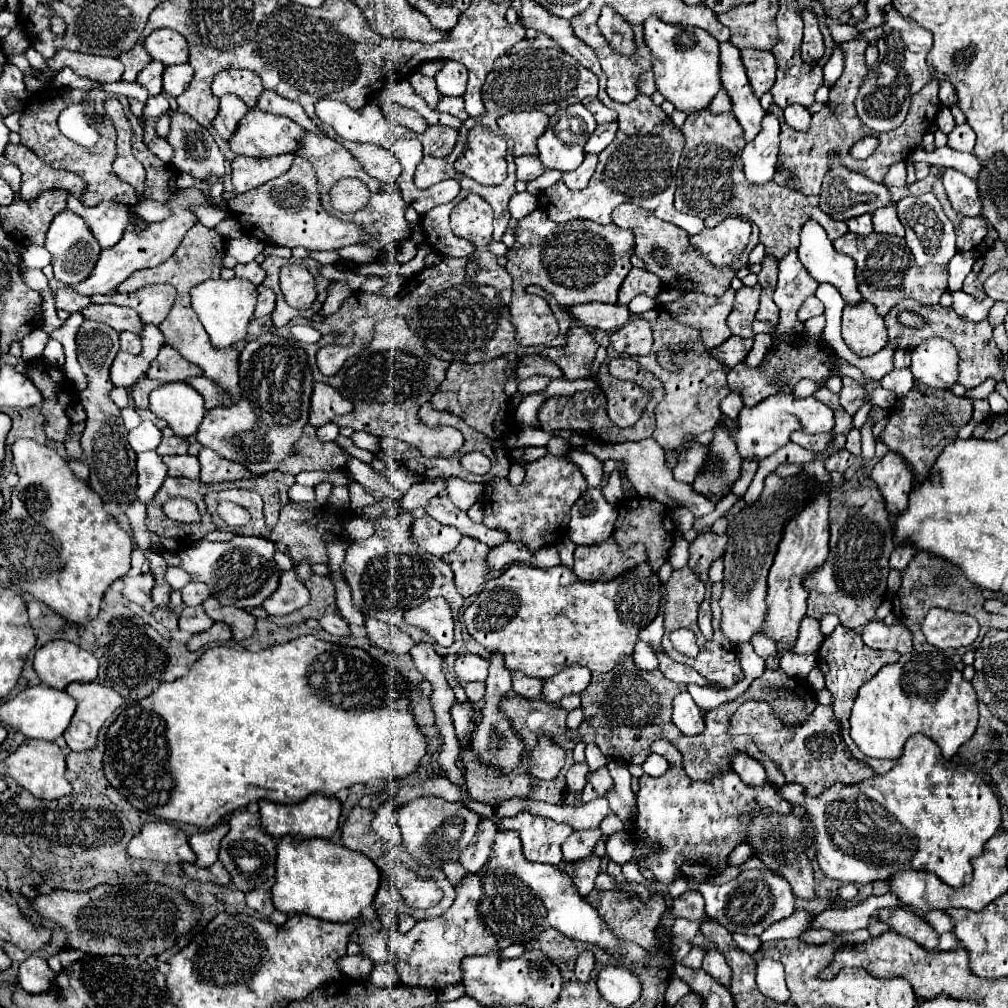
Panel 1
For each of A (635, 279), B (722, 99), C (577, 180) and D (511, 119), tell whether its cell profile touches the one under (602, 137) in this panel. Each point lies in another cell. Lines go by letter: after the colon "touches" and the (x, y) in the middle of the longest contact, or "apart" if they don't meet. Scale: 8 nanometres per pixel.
A: apart
B: apart
C: touches (592, 153)
D: apart

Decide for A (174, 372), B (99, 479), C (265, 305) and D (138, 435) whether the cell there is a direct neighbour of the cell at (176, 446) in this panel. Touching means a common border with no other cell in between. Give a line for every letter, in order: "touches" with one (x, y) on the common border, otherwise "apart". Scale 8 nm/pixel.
A: apart
B: apart
C: apart
D: touches (160, 439)

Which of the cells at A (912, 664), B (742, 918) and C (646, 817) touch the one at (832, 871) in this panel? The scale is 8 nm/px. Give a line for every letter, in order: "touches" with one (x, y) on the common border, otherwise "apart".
A: touches (931, 740)
B: apart
C: touches (782, 796)

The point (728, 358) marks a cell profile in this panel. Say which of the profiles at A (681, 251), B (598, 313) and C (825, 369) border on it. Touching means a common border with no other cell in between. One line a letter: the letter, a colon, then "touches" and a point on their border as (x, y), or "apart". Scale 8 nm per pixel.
A: apart
B: apart
C: touches (736, 364)

